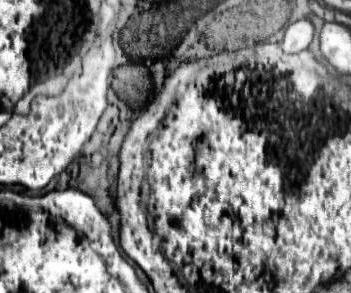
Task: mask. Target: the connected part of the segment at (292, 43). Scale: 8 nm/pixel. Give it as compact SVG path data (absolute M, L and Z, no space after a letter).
M309 20L293 22L293 24L289 24L281 46L283 46L283 50L285 50L287 54L301 52L301 50L309 48L309 44L311 44L311 40L313 40L313 34L315 34L315 26L313 26Z

